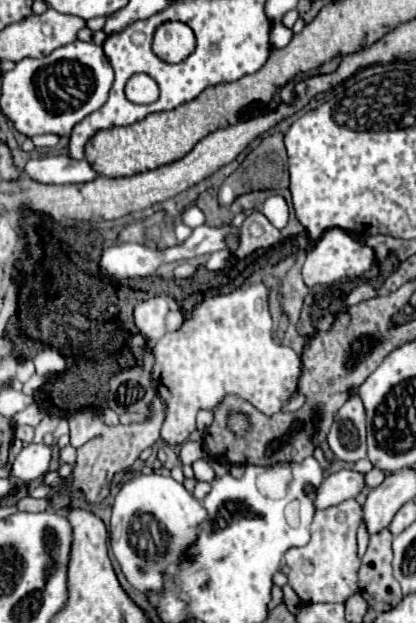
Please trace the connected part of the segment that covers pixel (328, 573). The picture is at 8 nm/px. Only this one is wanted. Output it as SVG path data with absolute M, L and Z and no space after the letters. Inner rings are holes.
M348 499L342 501L340 505L322 509L314 513L314 521L312 521L312 539L308 545L304 547L292 547L290 551L286 551L286 565L290 567L288 571L288 585L296 591L298 599L302 605L306 603L344 603L350 595L354 595L358 591L358 567L360 567L360 559L358 559L358 547L356 547L356 529L362 521L362 507L358 505L356 499Z

